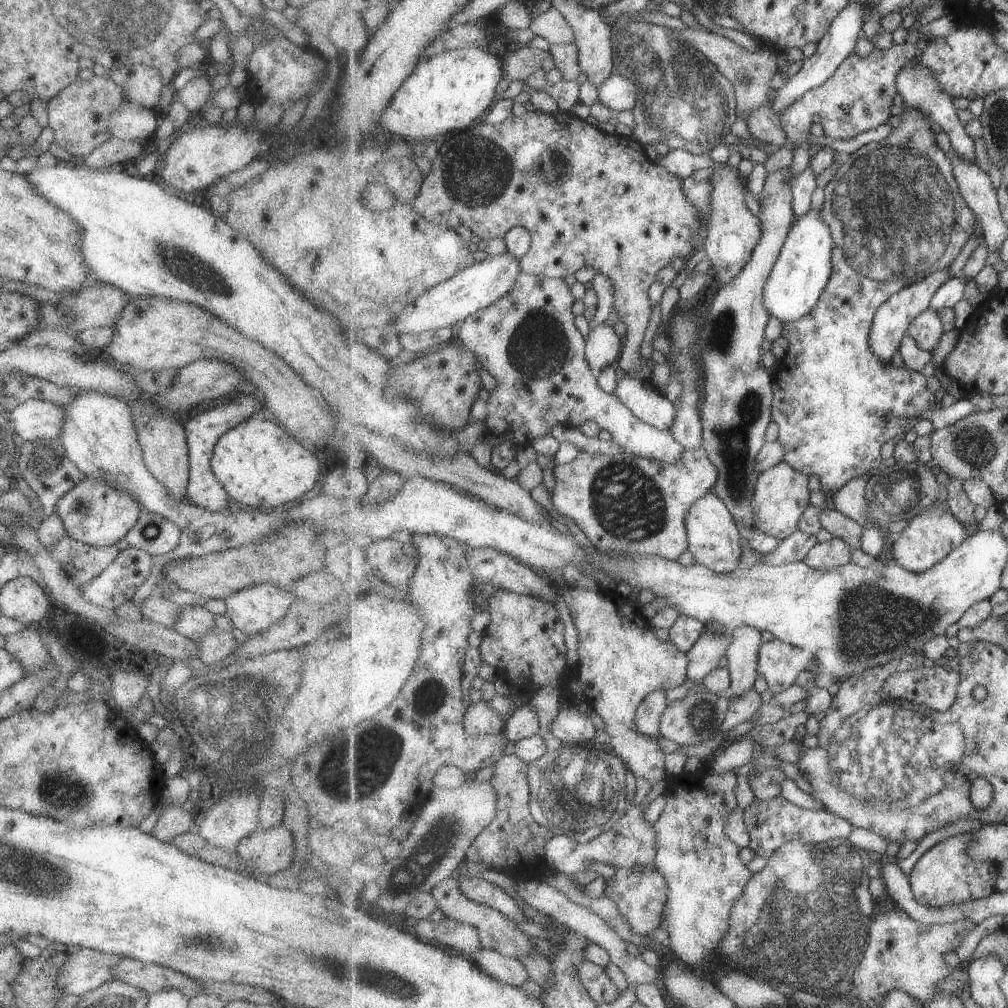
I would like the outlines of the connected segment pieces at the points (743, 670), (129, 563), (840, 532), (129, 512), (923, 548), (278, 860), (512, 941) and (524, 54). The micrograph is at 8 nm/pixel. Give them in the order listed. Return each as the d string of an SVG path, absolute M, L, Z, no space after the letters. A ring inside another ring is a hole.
M749 625L735 629L732 643L727 649L727 667L732 676L731 686L724 692L728 698L737 698L755 686L758 662L762 648L763 634L758 628Z
M128 546L124 550L118 551L117 556L109 566L106 566L95 578L81 583L78 588L80 595L95 606L113 611L120 604L131 600L137 587L143 584L150 572L153 572L152 558L152 555L135 547Z
M836 508L821 510L820 519L822 528L827 529L834 537L844 540L853 549L861 548L862 534L866 529L861 523Z
M83 476L55 504L55 514L63 523L67 536L89 546L106 547L124 538L139 518L142 508L135 497L118 491L99 477Z
M943 496L921 514L909 520L908 525L896 536L895 544L892 546L894 563L907 567L910 571L922 573L941 562L955 550L955 547L961 546L970 535L969 530L954 515Z
M279 823L243 837L235 851L250 871L255 871L260 875L259 879L264 879L292 863L294 838L292 832Z
M453 877L446 878L431 892L437 899L438 908L447 918L455 919L457 922L462 922L463 924L476 926L480 932L482 946L498 950L505 956L520 960L522 956L535 952L533 951L531 940L527 938L527 934L521 930L513 919L510 919L504 912L467 898L461 890L460 881L461 879L455 880Z
M521 48L511 54L504 54L504 74L508 81L522 80L526 81L534 72L541 69L549 72L556 68L556 62L553 53L539 49Z

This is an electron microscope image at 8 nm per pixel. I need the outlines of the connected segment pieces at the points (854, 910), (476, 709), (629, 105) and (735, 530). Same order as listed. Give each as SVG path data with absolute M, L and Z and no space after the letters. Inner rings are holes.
M848 839L832 840L824 843L811 844L803 841L791 841L778 848L767 864L758 872L754 873L747 883L741 898L735 904L731 913L730 932L722 940L717 953L710 959L723 969L731 969L737 974L752 975L762 983L775 984L776 987L791 991L804 991L821 995L829 999L830 997L851 996L854 988L854 974L862 964L864 954L869 944L869 933L873 922L873 910L875 910L874 896L870 891L870 882L881 876L879 868L871 867L877 857L866 849L854 846Z
M481 700L466 710L464 724L467 732L474 737L479 734L497 735L503 728L501 715L487 701Z
M611 75L597 90L598 101L613 112L632 110L639 97L638 86L623 75Z
M713 490L697 501L686 518L690 536L689 550L696 556L696 562L718 573L730 573L739 568L743 554L742 534L734 514Z

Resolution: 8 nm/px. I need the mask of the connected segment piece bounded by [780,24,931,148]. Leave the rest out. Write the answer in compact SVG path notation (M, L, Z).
M917 24L908 32L907 39L902 44L894 44L888 49L877 49L866 58L851 53L850 57L827 82L817 88L808 90L798 101L790 104L780 112L782 127L786 136L794 146L800 144L806 147L810 142L807 126L810 126L813 116L820 116L823 134L834 139L855 138L857 134L886 124L891 118L893 104L899 103L899 89L896 83L898 74L908 61L917 58L930 44L930 39L921 34L921 25Z

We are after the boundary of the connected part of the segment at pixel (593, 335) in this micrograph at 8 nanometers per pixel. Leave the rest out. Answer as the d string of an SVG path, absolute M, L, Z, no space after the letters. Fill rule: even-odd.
M600 324L586 338L586 357L598 374L607 365L617 363L623 347L623 336L610 324Z

